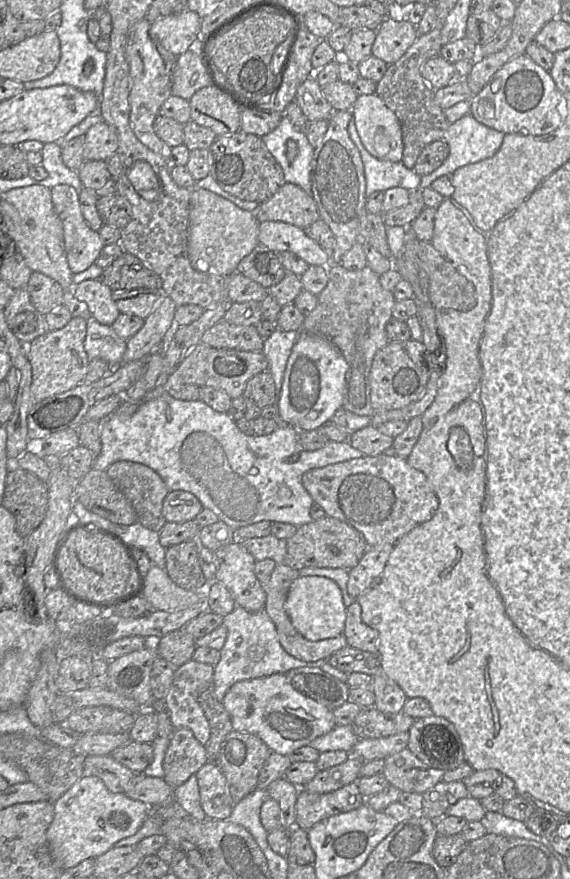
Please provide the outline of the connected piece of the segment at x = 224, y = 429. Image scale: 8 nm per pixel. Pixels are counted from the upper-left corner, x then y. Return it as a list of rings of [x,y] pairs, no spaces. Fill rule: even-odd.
[[[164,394],[160,398],[141,402],[137,411],[127,419],[121,419],[114,412],[101,420],[101,451],[93,468],[106,471],[117,461],[146,465],[159,474],[170,491],[190,492],[198,498],[203,508],[213,511],[220,521],[234,530],[262,521],[300,527],[313,521],[310,508],[314,504],[302,484],[303,474],[315,468],[362,458],[365,455],[348,443],[335,441],[329,441],[321,449],[305,451],[298,442],[300,430],[288,426],[281,417],[275,422],[279,428],[271,434],[248,436],[238,429],[236,421],[228,414],[213,410],[201,400],[182,401]]]

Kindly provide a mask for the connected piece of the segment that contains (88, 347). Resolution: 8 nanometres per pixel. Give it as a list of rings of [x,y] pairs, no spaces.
[[[92,316],[87,319],[84,349],[90,361],[101,358],[112,368],[117,367],[122,364],[126,343],[111,326],[100,324]]]

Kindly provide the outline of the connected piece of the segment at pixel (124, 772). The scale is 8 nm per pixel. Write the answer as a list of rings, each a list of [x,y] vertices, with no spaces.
[[[87,755],[83,761],[83,775],[95,776],[103,781],[112,793],[123,793],[135,784],[138,776],[111,756]]]

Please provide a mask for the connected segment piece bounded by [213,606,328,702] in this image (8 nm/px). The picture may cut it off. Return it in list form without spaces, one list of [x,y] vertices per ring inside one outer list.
[[[240,606],[223,617],[223,624],[227,628],[227,637],[220,650],[220,660],[214,666],[214,687],[218,701],[222,702],[224,695],[236,682],[271,676],[273,674],[286,674],[292,669],[320,668],[328,663],[328,658],[306,662],[288,654],[281,646],[276,628],[263,610],[249,612]]]

